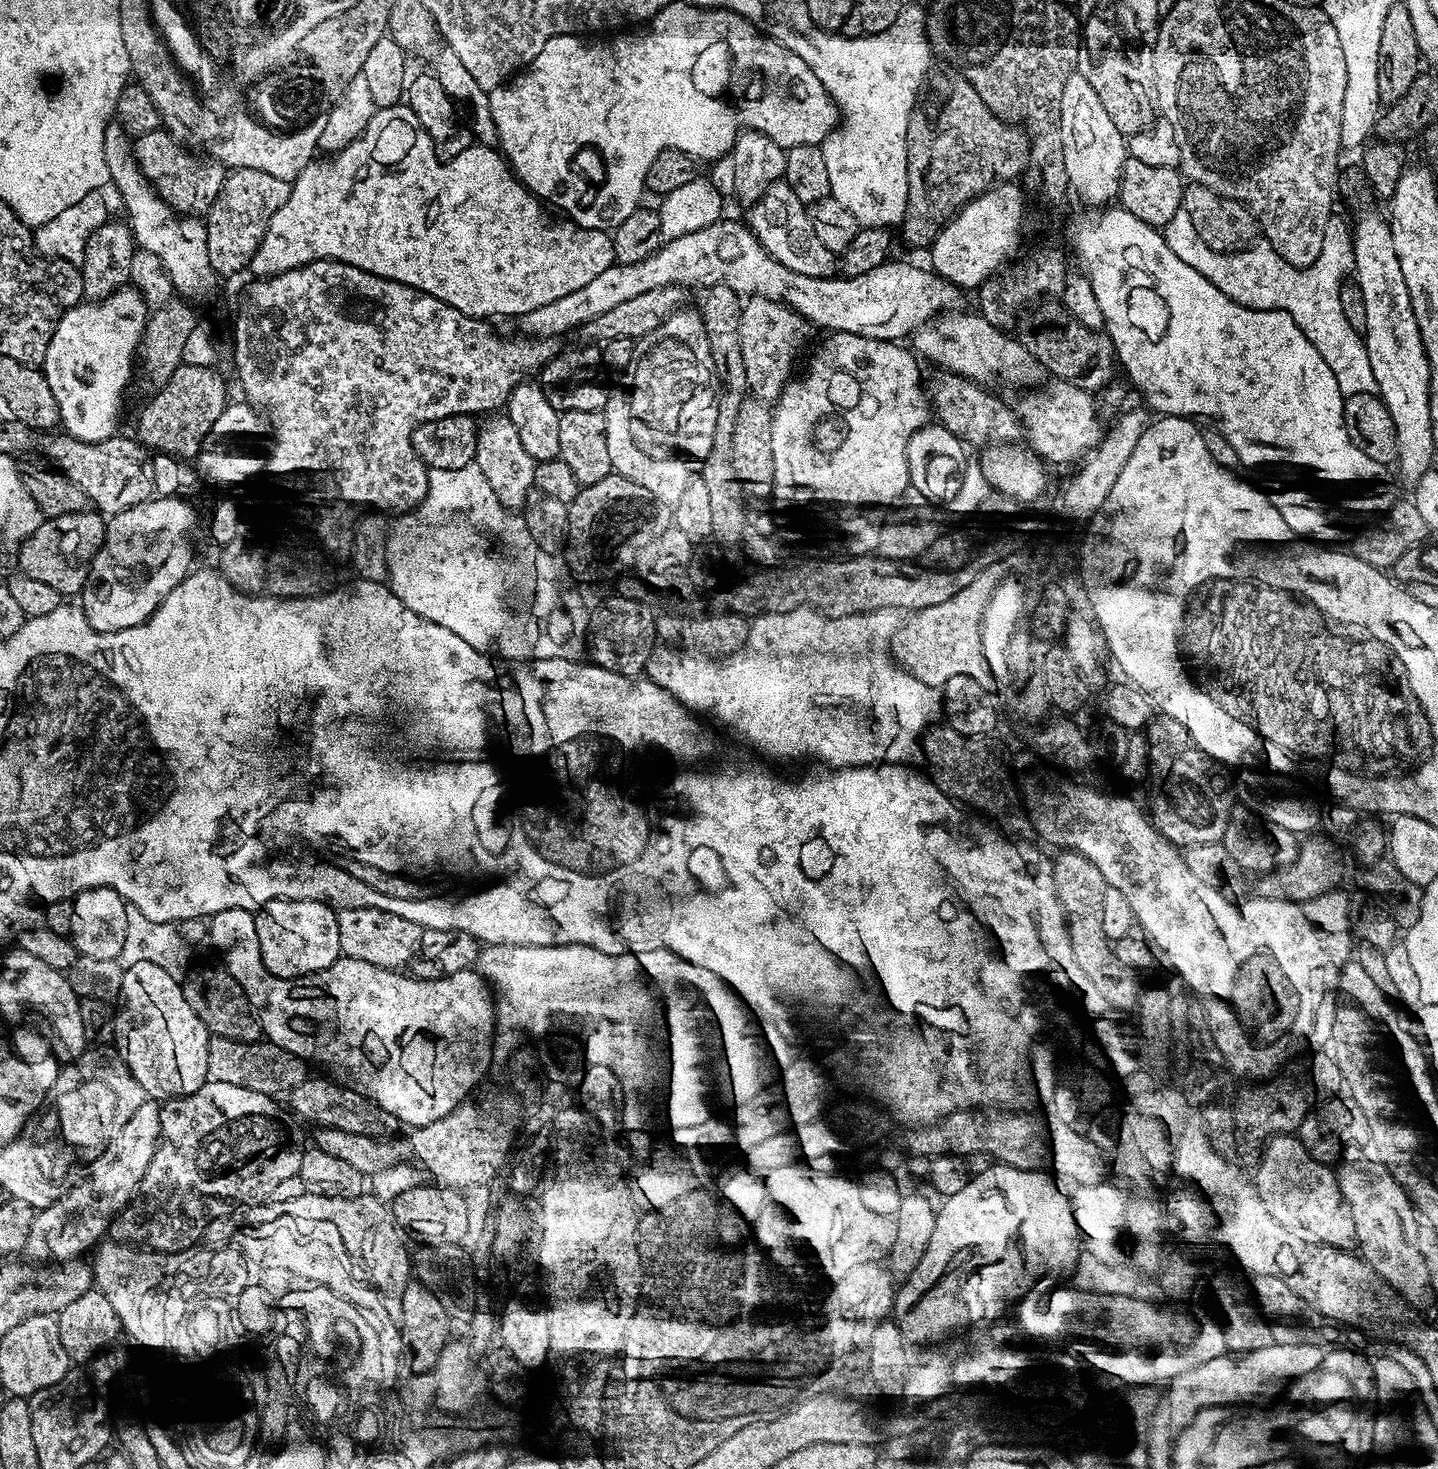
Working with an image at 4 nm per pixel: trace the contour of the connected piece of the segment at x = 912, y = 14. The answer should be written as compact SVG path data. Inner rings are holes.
M796 2L793 8L778 9L772 16L772 25L766 28L767 35L771 36L773 40L780 41L794 54L798 54L798 58L802 58L802 62L806 62L806 66L810 66L810 70L814 70L818 82L822 82L822 86L828 91L829 98L840 109L840 121L836 131L831 132L819 147L822 150L822 158L826 158L826 170L830 173L831 199L842 202L842 206L846 206L846 210L850 210L850 214L854 214L854 218L865 228L891 229L892 224L900 226L904 223L906 202L908 201L908 123L910 122L910 114L916 105L916 97L920 95L920 89L934 64L932 48L928 44L928 33L923 23L916 24L916 11L915 7L902 10L902 14L898 14L898 18L894 18L894 26L881 32L875 32L869 36L845 36L833 34L831 31L817 26L810 18L810 14L804 9L803 3Z

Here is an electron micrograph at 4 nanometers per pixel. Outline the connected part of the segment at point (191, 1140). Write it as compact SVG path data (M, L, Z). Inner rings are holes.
M209 1079L205 1080L201 1088L194 1090L194 1094L178 1096L167 1101L160 1110L160 1141L156 1144L154 1158L150 1158L150 1166L146 1166L146 1174L142 1174L142 1182L138 1186L132 1201L112 1219L111 1239L154 1252L187 1253L188 1248L194 1247L196 1243L198 1245L201 1243L204 1228L209 1222L227 1217L237 1206L265 1203L273 1189L277 1188L277 1185L281 1185L286 1178L299 1176L302 1154L306 1150L304 1136L300 1133L299 1126L301 1127L301 1125L298 1123L297 1117L285 1105L284 1109L282 1105L276 1103L280 1102L266 1094L258 1094L258 1090L246 1090L246 1086L233 1086L231 1082L214 1082Z

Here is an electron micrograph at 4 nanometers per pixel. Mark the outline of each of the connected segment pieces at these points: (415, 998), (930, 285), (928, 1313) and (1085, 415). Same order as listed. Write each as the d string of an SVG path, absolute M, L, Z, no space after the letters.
M241 908L222 910L211 917L209 924L212 925L209 926L208 932L212 935L213 946L224 951L223 967L227 968L229 974L234 978L234 982L238 982L238 986L242 986L242 990L248 999L248 1006L256 1013L256 1018L260 1022L261 1033L271 1040L272 1043L282 1046L282 1050L290 1050L290 1054L300 1056L306 1062L317 1060L318 1063L325 1064L328 1068L345 1068L357 1080L355 1083L358 1085L359 1091L370 1097L374 1102L378 1102L378 1106L382 1106L382 1110L390 1110L390 1114L394 1114L396 1121L401 1125L408 1124L407 1127L409 1129L421 1128L436 1122L440 1118L444 1118L459 1104L467 1101L473 1095L471 1094L472 1087L487 1074L488 1064L491 1065L493 1063L492 1045L496 1030L494 992L488 981L479 972L469 970L459 972L458 974L450 974L449 976L419 980L416 976L407 976L409 973L404 970L379 968L370 962L362 962L361 960L344 956L339 960L335 960L326 970L318 970L314 974L306 974L298 978L278 978L266 970L266 966L262 962L262 954L251 939L244 940L240 944L240 924L251 925L253 920L253 913Z
M728 218L716 220L704 229L694 230L693 233L684 234L661 243L659 246L661 248L657 247L640 262L630 262L629 265L614 262L586 286L581 286L571 294L565 294L564 297L558 298L558 302L550 302L550 306L538 306L538 310L530 310L522 317L522 324L528 331L525 333L536 338L556 338L559 337L559 332L566 332L570 328L576 327L579 329L581 326L589 324L594 318L606 314L606 310L614 310L614 306L622 306L622 302L630 302L630 298L636 297L637 294L647 294L649 290L655 288L681 286L688 290L691 288L707 290L714 284L722 284L730 286L730 290L734 290L741 298L765 296L767 300L778 300L794 309L798 315L807 318L808 323L817 329L828 328L829 333L849 332L850 334L862 334L875 340L900 342L911 337L912 333L923 326L927 320L932 320L935 316L955 309L959 305L956 303L962 296L961 289L950 283L949 280L944 280L936 275L935 271L929 270L927 267L925 267L926 269L915 268L912 264L886 262L882 266L874 266L874 270L866 270L866 274L847 278L806 277L787 269L786 266L776 261L760 245L758 238L747 223L739 224L738 221L728 220Z
M993 1162L990 1170L971 1177L958 1194L947 1197L939 1205L930 1246L926 1246L922 1262L914 1266L896 1293L894 1319L909 1345L940 1340L947 1332L967 1324L996 1320L1008 1307L1011 1309L1021 1297L1031 1293L1043 1276L1060 1276L1075 1269L1082 1241L1069 1193L1059 1186L1047 1172L1031 1172Z
M1057 379L1051 381L1045 387L1045 390L1046 392L1040 392L1044 390L1033 391L1030 394L1033 394L1033 396L1024 399L1020 406L1018 405L1018 415L1024 425L1027 437L1029 438L1030 436L1031 438L1031 440L1028 441L1029 447L1038 457L1050 464L1051 462L1060 464L1062 462L1070 462L1076 459L1076 461L1079 461L1083 459L1100 444L1104 437L1103 429L1098 429L1096 404L1094 402L1094 400L1096 400L1095 395L1082 390L1081 387L1074 386L1073 383Z

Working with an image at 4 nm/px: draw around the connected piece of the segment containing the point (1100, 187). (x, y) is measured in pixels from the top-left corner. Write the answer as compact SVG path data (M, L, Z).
M1078 70L1066 80L1066 87L1062 90L1060 133L1062 134L1062 158L1066 162L1066 178L1069 189L1073 193L1077 192L1088 204L1111 205L1119 197L1124 163L1130 159L1128 142L1118 130L1118 126L1114 126L1110 114L1106 114L1094 86L1090 86L1090 82L1086 82L1086 78Z

